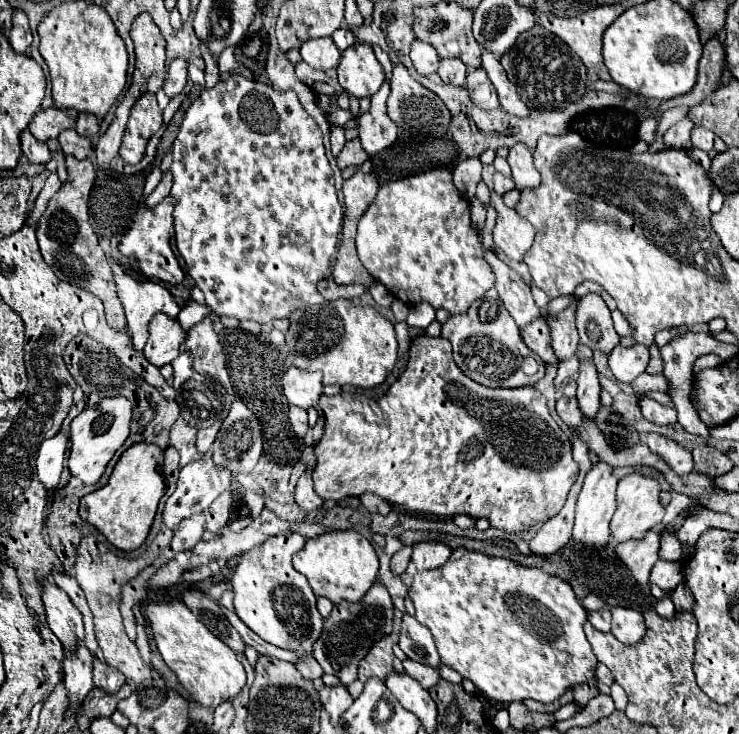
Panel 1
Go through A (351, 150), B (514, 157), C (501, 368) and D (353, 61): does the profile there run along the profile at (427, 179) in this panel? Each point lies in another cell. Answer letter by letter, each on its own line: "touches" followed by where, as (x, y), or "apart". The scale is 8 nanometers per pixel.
A: apart
B: apart
C: touches (467, 310)
D: apart

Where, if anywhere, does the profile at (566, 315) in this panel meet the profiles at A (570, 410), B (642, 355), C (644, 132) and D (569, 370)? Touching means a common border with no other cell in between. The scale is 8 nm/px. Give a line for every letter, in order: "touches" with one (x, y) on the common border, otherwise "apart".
A: apart
B: apart
C: apart
D: touches (567, 358)

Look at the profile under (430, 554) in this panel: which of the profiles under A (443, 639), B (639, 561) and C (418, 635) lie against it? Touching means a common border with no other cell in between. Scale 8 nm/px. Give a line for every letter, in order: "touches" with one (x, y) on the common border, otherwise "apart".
A: touches (435, 568)
B: apart
C: apart

